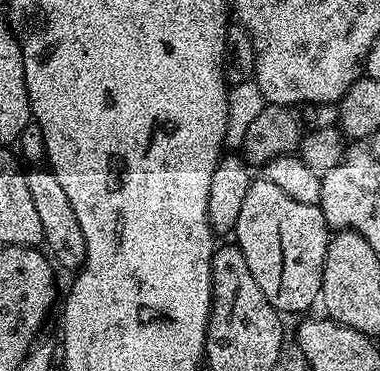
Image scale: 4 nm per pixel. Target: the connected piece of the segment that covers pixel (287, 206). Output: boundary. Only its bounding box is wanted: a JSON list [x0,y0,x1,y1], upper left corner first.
[234,177,330,311]

